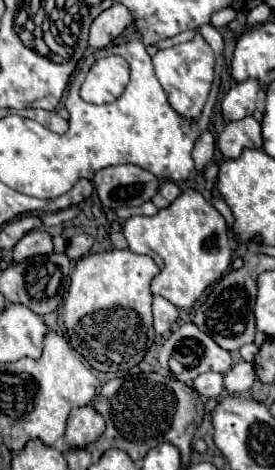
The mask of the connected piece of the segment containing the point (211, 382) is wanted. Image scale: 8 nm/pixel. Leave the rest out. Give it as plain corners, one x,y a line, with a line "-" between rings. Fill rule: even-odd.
205,372
193,380
193,388
207,398
217,398
223,390
223,374
219,372

